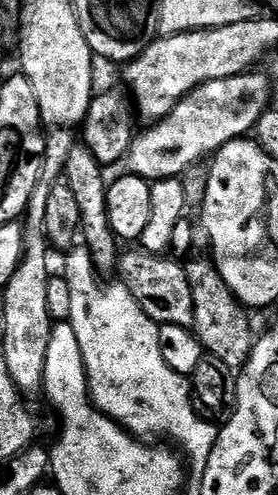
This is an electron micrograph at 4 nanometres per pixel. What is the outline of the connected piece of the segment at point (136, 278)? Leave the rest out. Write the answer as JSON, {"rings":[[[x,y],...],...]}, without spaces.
{"rings":[[[135,251],[119,258],[118,274],[122,285],[134,295],[134,299],[157,325],[177,325],[192,329],[194,319],[194,295],[188,282],[184,265],[168,255]]]}

